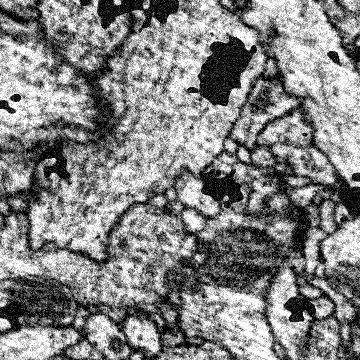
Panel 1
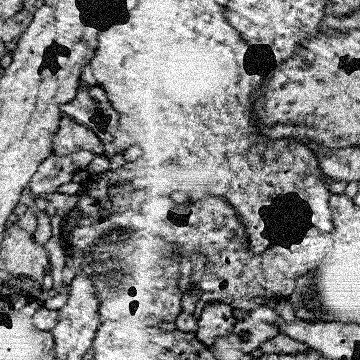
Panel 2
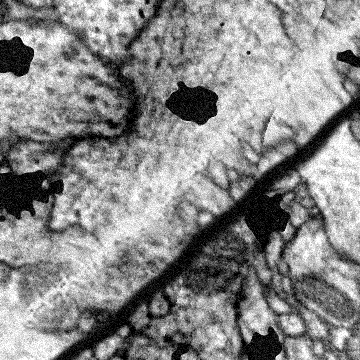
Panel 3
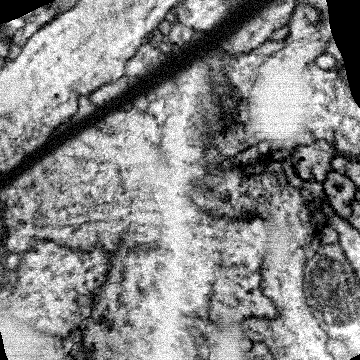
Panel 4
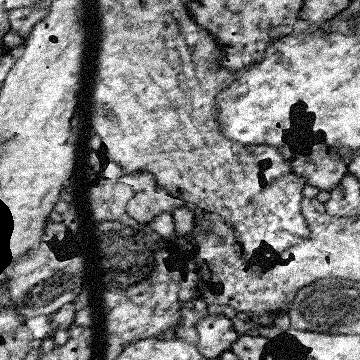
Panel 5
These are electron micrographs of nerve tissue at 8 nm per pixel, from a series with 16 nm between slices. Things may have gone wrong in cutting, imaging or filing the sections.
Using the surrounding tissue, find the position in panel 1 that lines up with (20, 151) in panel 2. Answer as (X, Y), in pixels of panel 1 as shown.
(343, 143)

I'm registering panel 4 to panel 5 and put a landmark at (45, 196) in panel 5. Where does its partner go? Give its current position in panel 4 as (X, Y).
(148, 15)

